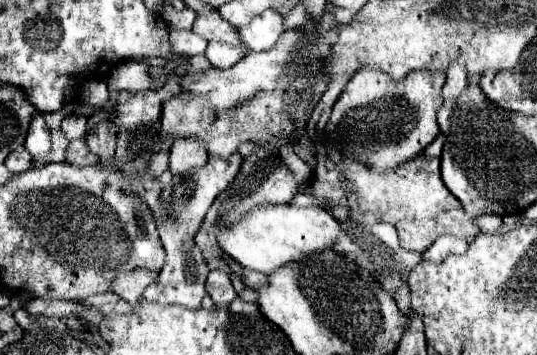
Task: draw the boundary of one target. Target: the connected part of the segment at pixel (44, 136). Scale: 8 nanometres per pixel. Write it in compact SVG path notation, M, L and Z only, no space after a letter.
M40 112L30 122L24 146L32 154L32 158L42 158L50 152L50 130L48 130L48 126L44 122L44 116Z

